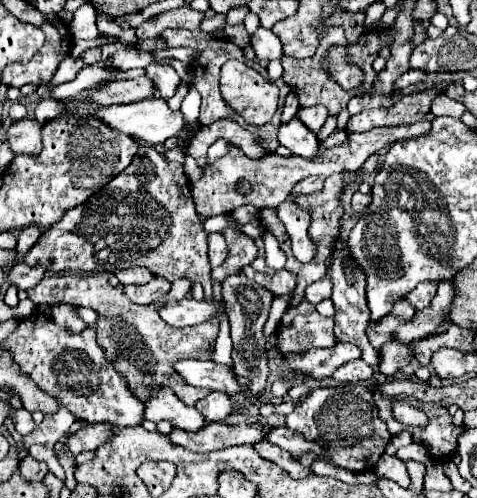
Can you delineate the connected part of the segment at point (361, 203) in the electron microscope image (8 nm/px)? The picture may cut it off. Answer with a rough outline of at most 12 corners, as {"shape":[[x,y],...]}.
{"shape":[[356,191],[352,209],[360,213],[370,205],[372,195]]}

